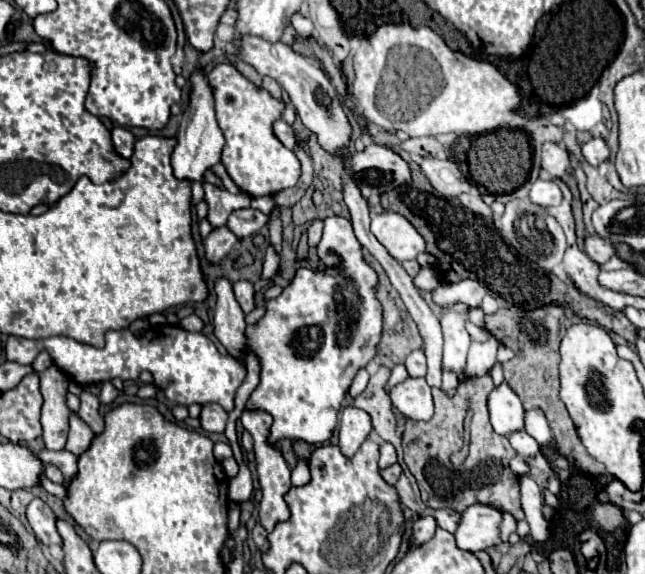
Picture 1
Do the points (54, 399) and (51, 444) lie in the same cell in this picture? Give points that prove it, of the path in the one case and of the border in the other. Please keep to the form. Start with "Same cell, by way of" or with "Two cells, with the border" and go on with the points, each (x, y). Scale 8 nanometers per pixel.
Same cell, by way of (49, 442)

